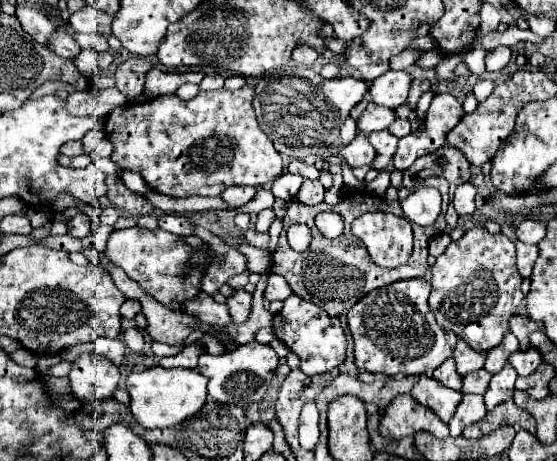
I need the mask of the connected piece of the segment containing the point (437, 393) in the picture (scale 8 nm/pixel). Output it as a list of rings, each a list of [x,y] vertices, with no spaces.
[[[421,374],[417,380],[417,386],[411,390],[413,398],[421,402],[423,406],[431,408],[443,422],[449,422],[457,404],[461,402],[463,394],[459,390],[449,390],[447,386],[441,386],[433,376]]]

